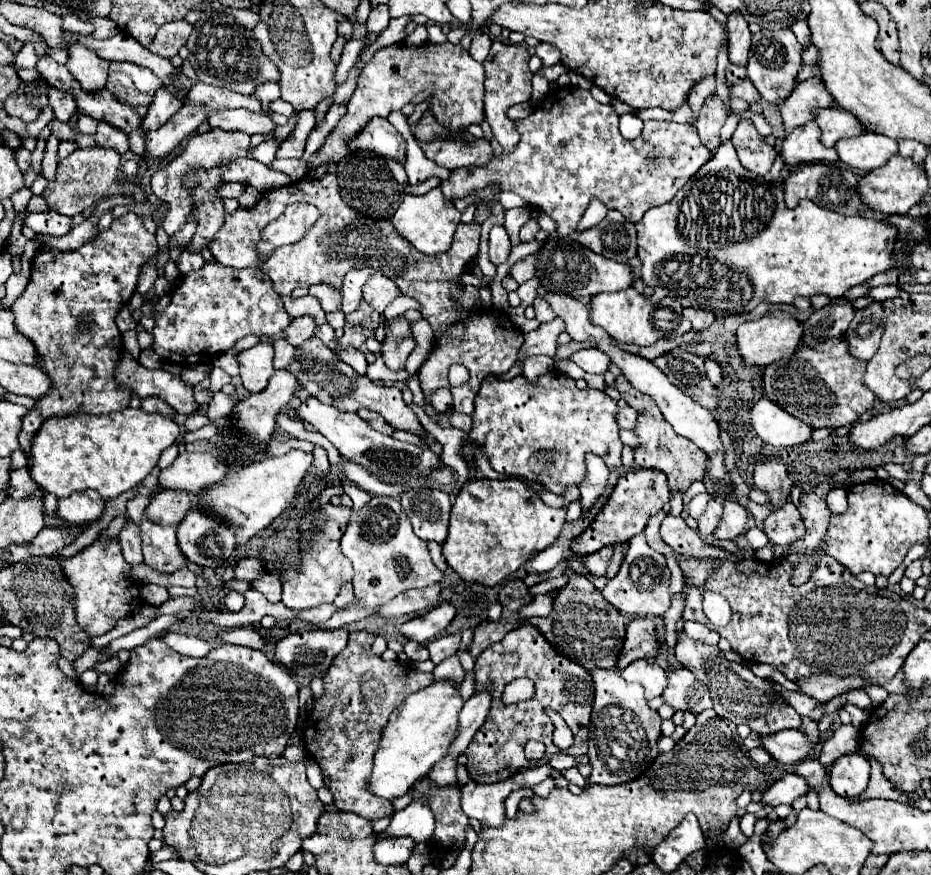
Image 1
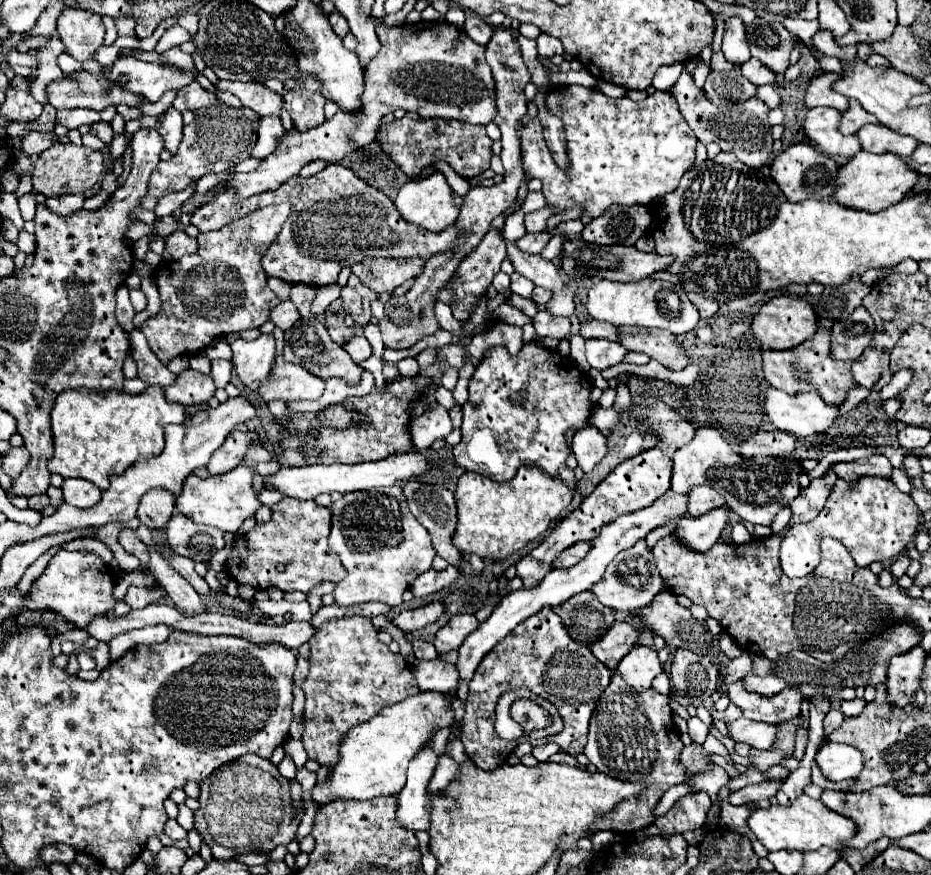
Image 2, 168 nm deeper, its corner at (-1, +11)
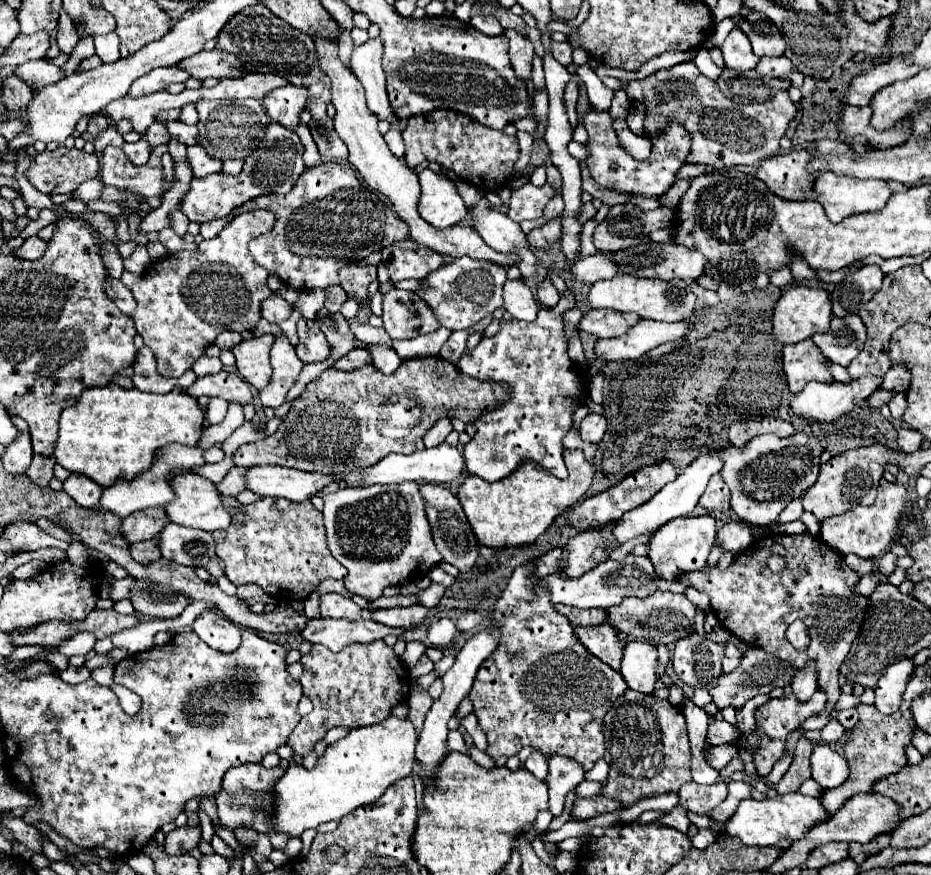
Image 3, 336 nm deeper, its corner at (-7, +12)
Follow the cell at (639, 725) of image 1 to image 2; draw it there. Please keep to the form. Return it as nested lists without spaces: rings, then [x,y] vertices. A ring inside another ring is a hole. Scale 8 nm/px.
[[[613,672],[609,686],[601,694],[597,708],[593,710],[589,724],[589,742],[585,746],[585,756],[591,764],[597,766],[599,772],[629,780],[629,782],[645,782],[647,790],[639,798],[629,798],[617,806],[615,812],[597,820],[593,824],[595,830],[613,830],[613,832],[635,832],[651,824],[653,806],[659,798],[675,784],[687,780],[685,766],[677,762],[683,742],[679,740],[679,730],[671,724],[671,708],[667,704],[667,696],[657,694],[653,688],[645,692],[637,692],[629,688],[625,680],[621,680],[619,672]]]

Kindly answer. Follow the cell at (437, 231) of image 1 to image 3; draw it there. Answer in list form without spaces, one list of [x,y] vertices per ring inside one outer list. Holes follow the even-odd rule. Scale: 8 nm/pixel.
[[[423,169],[419,173],[421,203],[419,215],[437,229],[445,229],[467,219],[467,207],[461,195],[455,191],[455,183],[447,177]]]

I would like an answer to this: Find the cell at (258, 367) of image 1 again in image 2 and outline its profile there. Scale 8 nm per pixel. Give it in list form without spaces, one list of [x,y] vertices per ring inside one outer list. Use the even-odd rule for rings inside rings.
[[[261,334],[255,340],[243,340],[237,338],[231,344],[233,350],[233,366],[241,382],[257,390],[263,380],[267,380],[267,374],[271,372],[273,358],[275,358],[275,338],[273,334]]]

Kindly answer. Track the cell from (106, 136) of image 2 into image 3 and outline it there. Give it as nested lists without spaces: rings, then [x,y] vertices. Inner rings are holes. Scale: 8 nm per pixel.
[[[93,115],[91,119],[89,119],[89,125],[87,125],[87,131],[91,133],[91,135],[99,135],[101,131],[105,131],[107,129],[107,121],[105,121],[105,117],[103,115]]]

